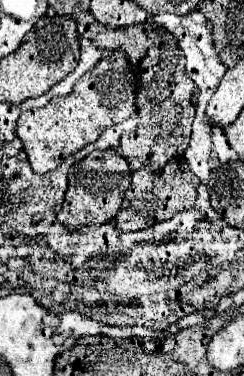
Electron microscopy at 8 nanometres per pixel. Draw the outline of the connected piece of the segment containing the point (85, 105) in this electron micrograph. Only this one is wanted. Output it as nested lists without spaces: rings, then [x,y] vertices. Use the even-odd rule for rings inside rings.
[[[112,52],[108,58],[100,60],[90,72],[86,72],[86,76],[82,76],[82,84],[76,82],[74,90],[68,96],[54,98],[50,104],[42,108],[26,110],[16,122],[16,136],[22,140],[32,170],[38,174],[46,174],[58,168],[58,164],[66,156],[72,156],[88,142],[94,142],[106,128],[124,122],[128,116],[136,112],[134,96],[136,88],[132,82],[126,56],[122,52]],[[82,112],[96,112],[96,124],[92,124],[92,136],[84,138],[82,138]]]

